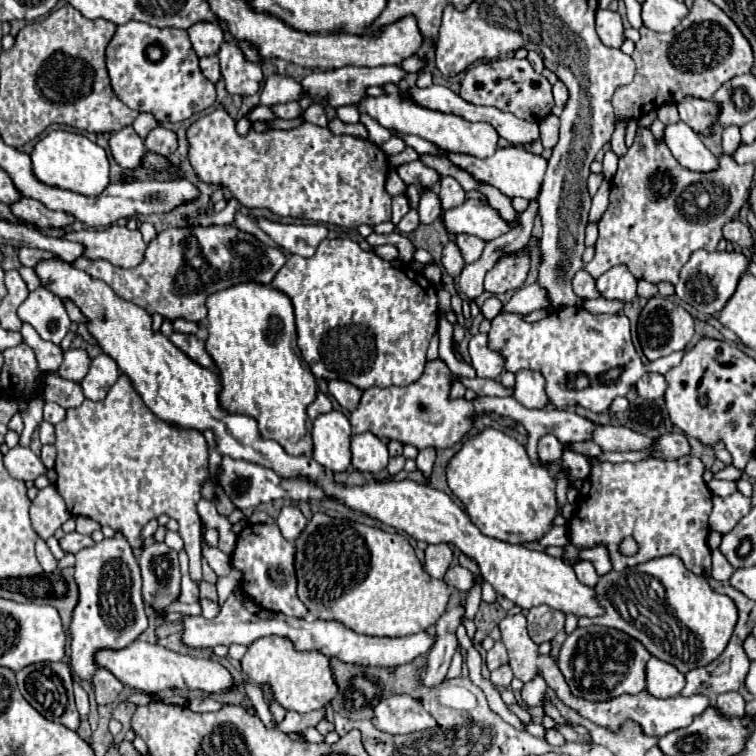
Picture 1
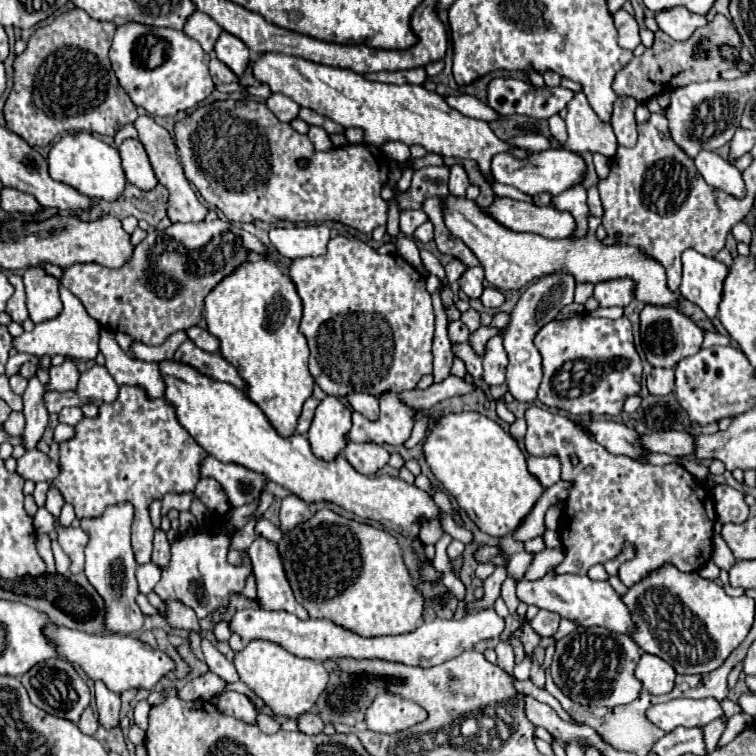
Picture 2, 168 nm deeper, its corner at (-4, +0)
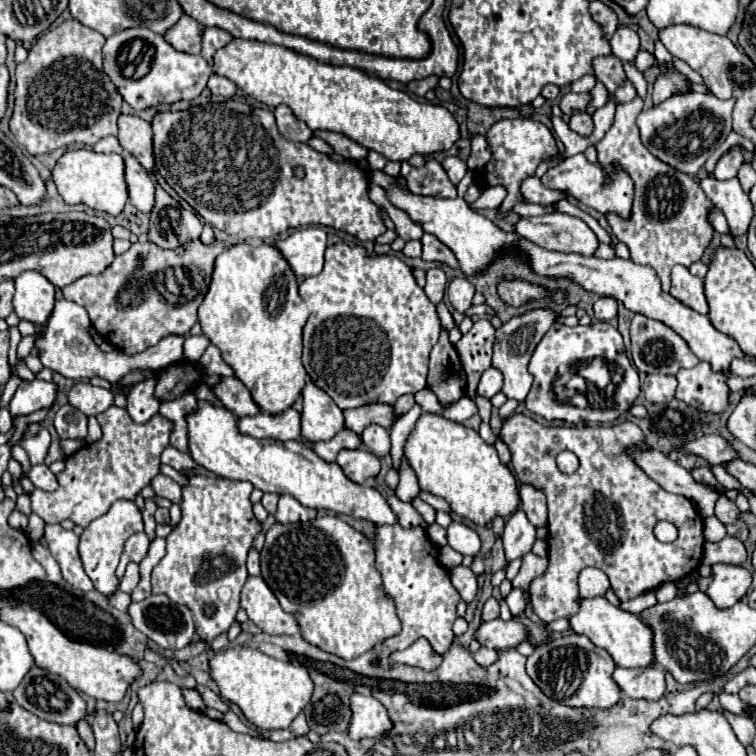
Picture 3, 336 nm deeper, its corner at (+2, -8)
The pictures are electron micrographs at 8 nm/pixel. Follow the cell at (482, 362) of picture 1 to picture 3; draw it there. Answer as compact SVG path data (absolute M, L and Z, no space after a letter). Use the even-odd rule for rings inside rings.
M488 368L484 370L482 378L480 378L480 384L478 384L478 394L480 396L486 396L486 398L492 398L494 394L498 394L502 390L502 376L500 376L500 370L498 368Z

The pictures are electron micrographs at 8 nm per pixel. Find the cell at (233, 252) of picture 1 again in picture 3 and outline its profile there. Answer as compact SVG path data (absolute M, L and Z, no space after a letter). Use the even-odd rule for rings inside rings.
M190 240L188 244L180 244L180 248L156 248L152 242L136 242L128 252L116 256L114 264L106 272L98 276L82 276L64 286L62 296L86 308L92 326L102 338L126 354L138 354L150 346L156 346L164 336L186 336L190 332L198 320L196 310L208 292L208 284L212 282L214 260L226 248L228 244L222 240L212 240L210 244L204 244L202 240Z

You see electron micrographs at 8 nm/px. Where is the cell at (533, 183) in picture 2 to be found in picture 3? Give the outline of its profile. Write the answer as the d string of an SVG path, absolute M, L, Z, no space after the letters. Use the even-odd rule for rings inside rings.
M576 154L576 156L568 156L564 158L562 162L558 162L554 168L550 168L544 176L542 176L542 184L546 188L552 188L552 190L560 190L560 192L566 192L568 196L576 198L578 202L602 212L602 214L608 214L608 212L616 212L620 214L622 218L628 218L630 216L630 208L632 208L632 194L634 194L634 182L628 178L628 174L624 172L616 172L614 174L614 180L612 184L604 186L602 184L604 176L602 176L602 168L598 164L590 164L586 160L584 154Z

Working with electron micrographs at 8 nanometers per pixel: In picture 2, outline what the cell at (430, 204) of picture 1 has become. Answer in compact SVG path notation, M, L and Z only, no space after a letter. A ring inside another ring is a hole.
M424 222L420 228L416 228L416 232L414 232L414 238L416 238L418 242L426 244L426 242L430 242L430 240L432 240L432 234L434 234L432 222Z

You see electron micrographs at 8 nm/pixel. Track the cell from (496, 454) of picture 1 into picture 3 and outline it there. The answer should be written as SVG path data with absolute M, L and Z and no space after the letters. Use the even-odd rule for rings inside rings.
M424 412L406 440L404 456L416 472L422 490L444 498L454 514L478 526L486 526L498 516L508 518L522 502L516 478L512 470L502 464L496 448L484 442L476 430L444 416Z

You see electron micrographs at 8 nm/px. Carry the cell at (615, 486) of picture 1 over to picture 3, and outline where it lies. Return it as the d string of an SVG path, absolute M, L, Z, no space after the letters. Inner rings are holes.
M514 414L510 416L502 430L502 440L512 452L512 468L520 482L530 482L546 492L548 498L548 570L532 580L532 608L542 622L552 622L556 618L566 618L578 610L578 574L580 570L594 566L606 572L612 590L620 600L636 598L644 592L656 590L664 582L680 582L694 574L702 564L704 554L704 518L696 512L692 500L670 494L660 484L650 480L628 456L624 446L630 442L644 442L644 434L632 422L616 424L612 428L576 428L576 426L544 426L530 416ZM562 450L570 450L580 458L580 468L574 474L562 474L556 466L556 456ZM658 520L668 520L678 528L678 538L670 544L662 544L654 536L654 524Z

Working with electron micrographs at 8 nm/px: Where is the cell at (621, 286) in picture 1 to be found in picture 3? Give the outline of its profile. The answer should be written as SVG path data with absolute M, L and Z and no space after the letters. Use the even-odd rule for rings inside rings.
M598 298L594 302L594 314L598 320L612 320L618 312L618 302L614 298Z

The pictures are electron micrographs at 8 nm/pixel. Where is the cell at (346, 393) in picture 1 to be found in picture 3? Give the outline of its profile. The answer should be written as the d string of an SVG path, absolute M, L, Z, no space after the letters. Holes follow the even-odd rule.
M370 424L368 428L364 428L362 432L362 442L376 454L376 456L384 456L390 452L390 436L388 430L384 430L378 424Z

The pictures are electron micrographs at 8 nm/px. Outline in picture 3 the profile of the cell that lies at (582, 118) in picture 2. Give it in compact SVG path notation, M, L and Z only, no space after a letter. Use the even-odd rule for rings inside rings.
M576 112L576 114L570 118L568 126L570 126L570 130L574 130L576 134L580 134L580 136L584 136L584 138L594 132L592 118L590 118L586 112Z

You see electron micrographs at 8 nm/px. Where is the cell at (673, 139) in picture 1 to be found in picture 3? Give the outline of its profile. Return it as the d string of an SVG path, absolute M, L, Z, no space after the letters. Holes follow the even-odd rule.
M704 176L700 180L704 194L712 200L716 208L720 208L728 220L732 236L740 236L748 230L748 224L754 216L748 194L742 190L738 178L732 180L716 180L714 176Z

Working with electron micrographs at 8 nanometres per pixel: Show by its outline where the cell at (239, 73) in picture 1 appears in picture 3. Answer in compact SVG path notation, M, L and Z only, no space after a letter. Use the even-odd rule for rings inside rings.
M204 28L202 32L202 56L206 58L206 62L214 68L212 64L212 56L216 50L224 48L224 44L228 44L228 40L232 40L232 36L220 28Z

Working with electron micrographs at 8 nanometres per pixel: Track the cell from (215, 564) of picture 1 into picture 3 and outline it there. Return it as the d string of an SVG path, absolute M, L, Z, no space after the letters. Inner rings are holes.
M158 474L158 476L152 480L152 490L154 490L158 496L162 496L162 498L172 500L174 504L180 504L180 500L182 500L182 488L180 488L172 478L168 478L168 476L164 476L164 474Z

